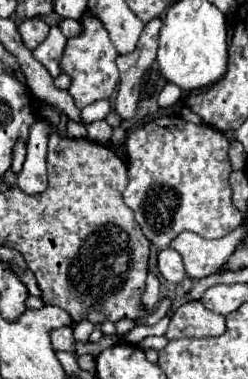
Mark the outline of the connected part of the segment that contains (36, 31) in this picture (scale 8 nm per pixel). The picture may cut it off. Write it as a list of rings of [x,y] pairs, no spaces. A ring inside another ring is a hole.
[[[26,19],[22,21],[22,25],[18,27],[18,33],[22,37],[22,43],[28,47],[28,49],[36,49],[48,35],[50,27],[42,21],[42,19]]]

